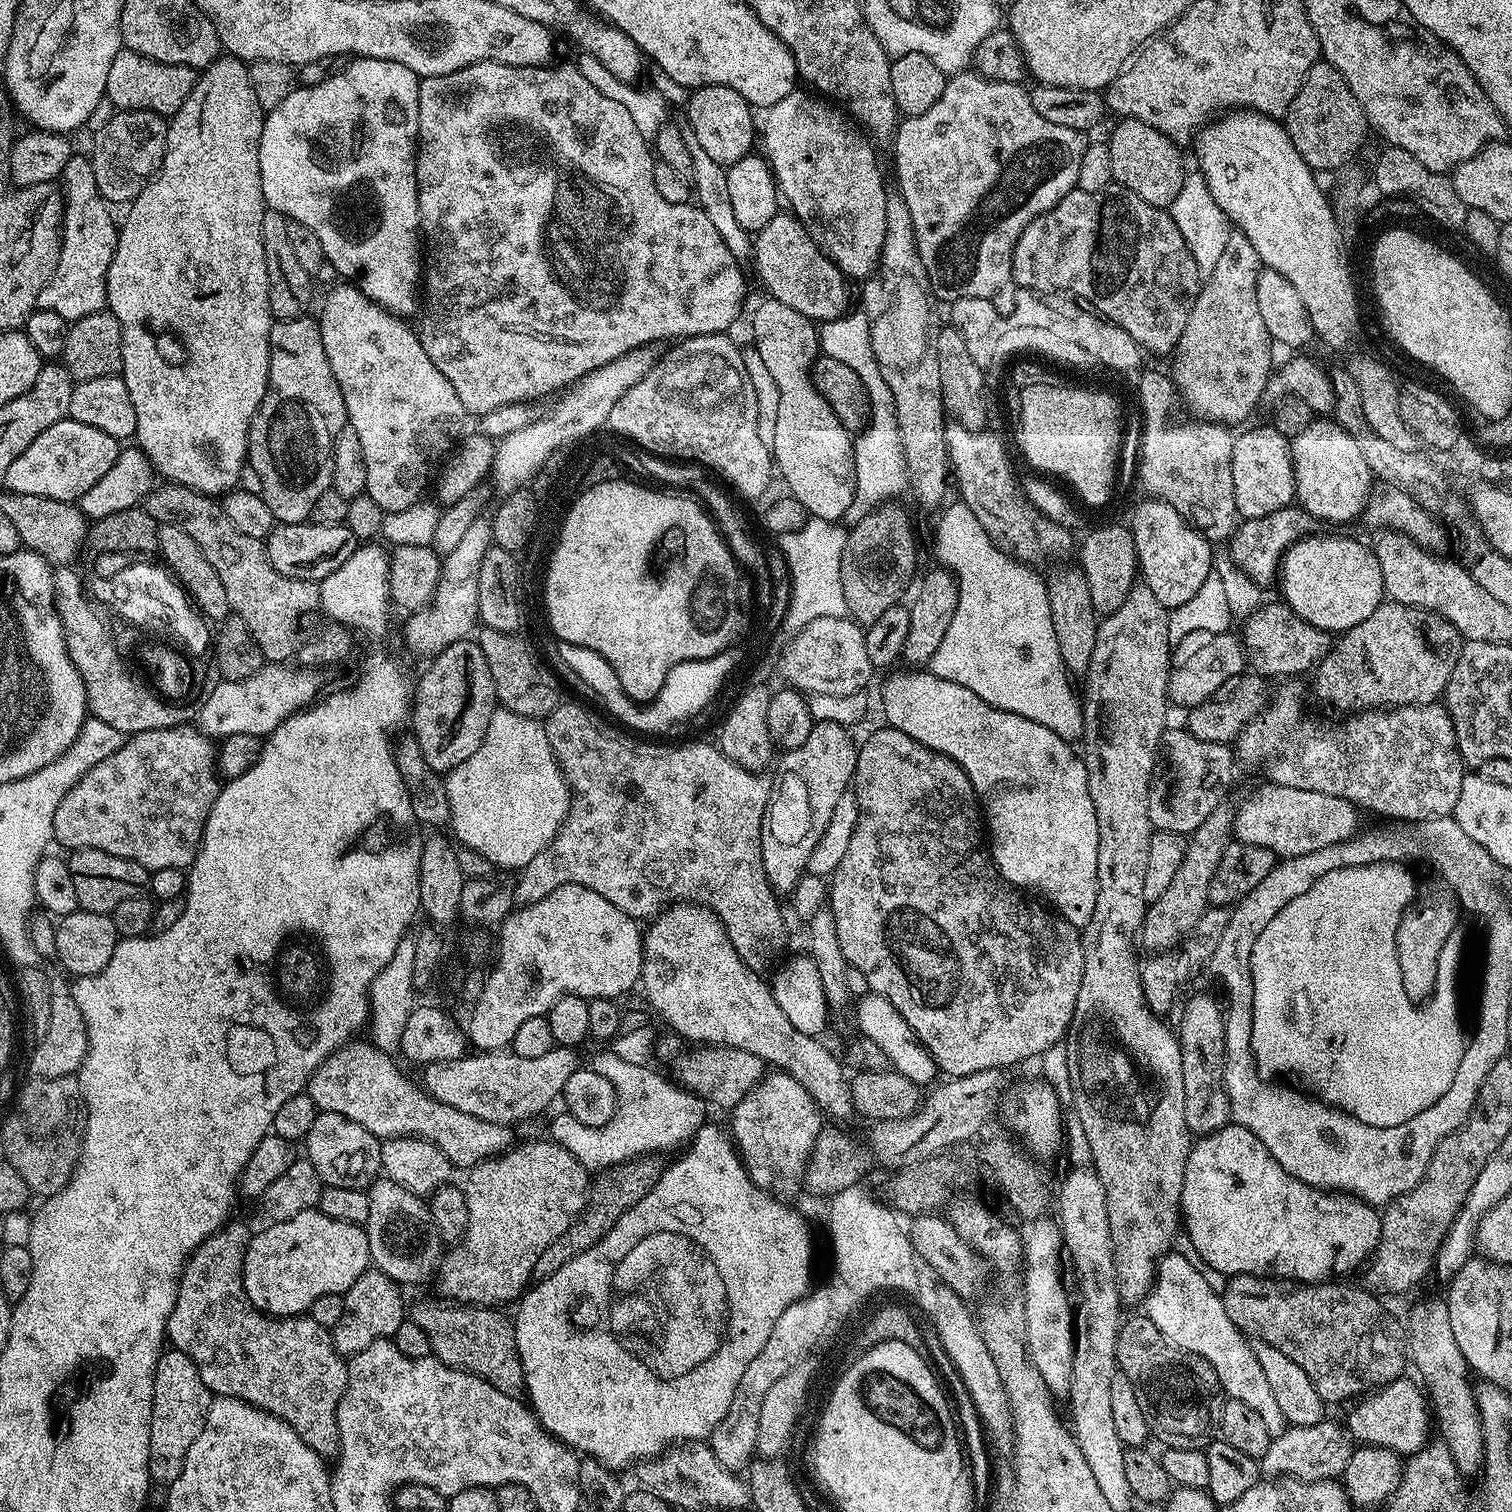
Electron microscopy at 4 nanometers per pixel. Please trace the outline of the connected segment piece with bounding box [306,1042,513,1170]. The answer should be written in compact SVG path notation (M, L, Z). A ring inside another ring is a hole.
M370 1042L356 1043L349 1043L329 1056L308 1080L307 1094L314 1098L319 1111L342 1114L342 1118L350 1118L350 1122L366 1126L366 1130L380 1137L381 1141L416 1136L438 1146L438 1150L442 1150L457 1169L471 1170L474 1165L508 1151L513 1143L513 1129L509 1125L486 1122L482 1118L474 1118L474 1114L462 1114L462 1110L454 1110L454 1106L438 1102L417 1081L415 1084L392 1061L389 1053Z

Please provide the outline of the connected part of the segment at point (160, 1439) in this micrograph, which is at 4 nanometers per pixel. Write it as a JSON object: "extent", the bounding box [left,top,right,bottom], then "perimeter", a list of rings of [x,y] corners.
{"extent":[148,1350,214,1486],"perimeter":[[[165,1350],[158,1358],[154,1374],[154,1402],[152,1403],[152,1429],[150,1430],[150,1462],[148,1472],[152,1475],[152,1484],[167,1486],[182,1474],[186,1454],[190,1446],[202,1434],[208,1408],[214,1397],[209,1392],[198,1366],[186,1354],[175,1350]]]}

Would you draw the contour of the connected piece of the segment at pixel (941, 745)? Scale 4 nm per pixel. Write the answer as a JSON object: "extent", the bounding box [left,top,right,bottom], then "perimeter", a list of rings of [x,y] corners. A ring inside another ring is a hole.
{"extent":[884,670,1100,930],"perimeter":[[[908,670],[905,676],[890,677],[884,684],[884,716],[888,719],[885,721],[891,727],[900,728],[902,734],[910,734],[910,738],[914,738],[914,742],[922,742],[922,746],[940,752],[943,756],[948,756],[954,762],[958,762],[958,766],[962,766],[962,770],[970,778],[979,807],[982,809],[982,820],[986,825],[987,839],[990,841],[992,863],[1000,871],[1003,880],[1007,880],[1017,889],[1027,890],[1029,893],[1037,892],[1038,895],[1045,896],[1049,900],[1047,903],[1064,919],[1070,921],[1075,928],[1082,930],[1088,925],[1094,918],[1094,908],[1098,902],[1098,838],[1100,835],[1098,834],[1098,814],[1094,802],[1090,798],[1088,771],[1081,753],[1077,749],[1075,752],[1072,749],[1075,747],[1069,741],[1058,738],[1058,734],[1054,734],[1054,730],[1046,730],[1046,726],[1042,726],[1038,721],[1022,718],[1022,714],[1010,714],[1006,710],[998,710],[994,706],[982,702],[982,698],[978,698],[978,694],[974,694],[974,690],[966,690],[966,686],[962,686],[958,682],[938,678],[931,670]]]}

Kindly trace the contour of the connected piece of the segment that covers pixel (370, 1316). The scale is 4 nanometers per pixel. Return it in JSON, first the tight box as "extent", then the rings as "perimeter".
{"extent":[330,1270,406,1358],"perimeter":[[[369,1270],[361,1274],[358,1282],[354,1282],[354,1286],[350,1286],[350,1290],[343,1293],[342,1319],[338,1321],[338,1326],[330,1329],[336,1351],[345,1358],[351,1358],[366,1350],[375,1340],[389,1339],[406,1319],[406,1304],[404,1308],[400,1292],[401,1285],[385,1272]]]}

